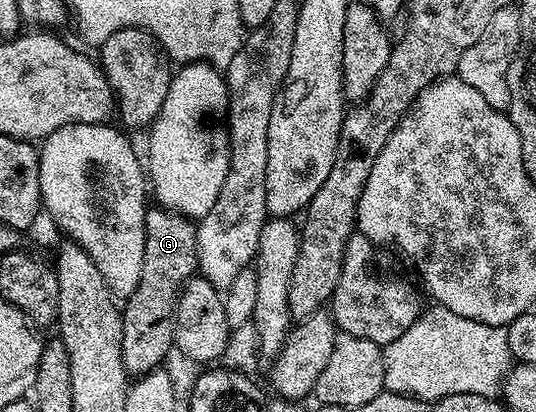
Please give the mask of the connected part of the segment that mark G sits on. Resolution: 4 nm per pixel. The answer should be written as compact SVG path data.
M152 206L145 217L145 261L141 261L141 281L137 289L126 296L121 307L121 361L128 376L138 377L156 370L175 345L175 306L179 292L187 280L196 274L199 266L196 224L168 211L166 207Z

